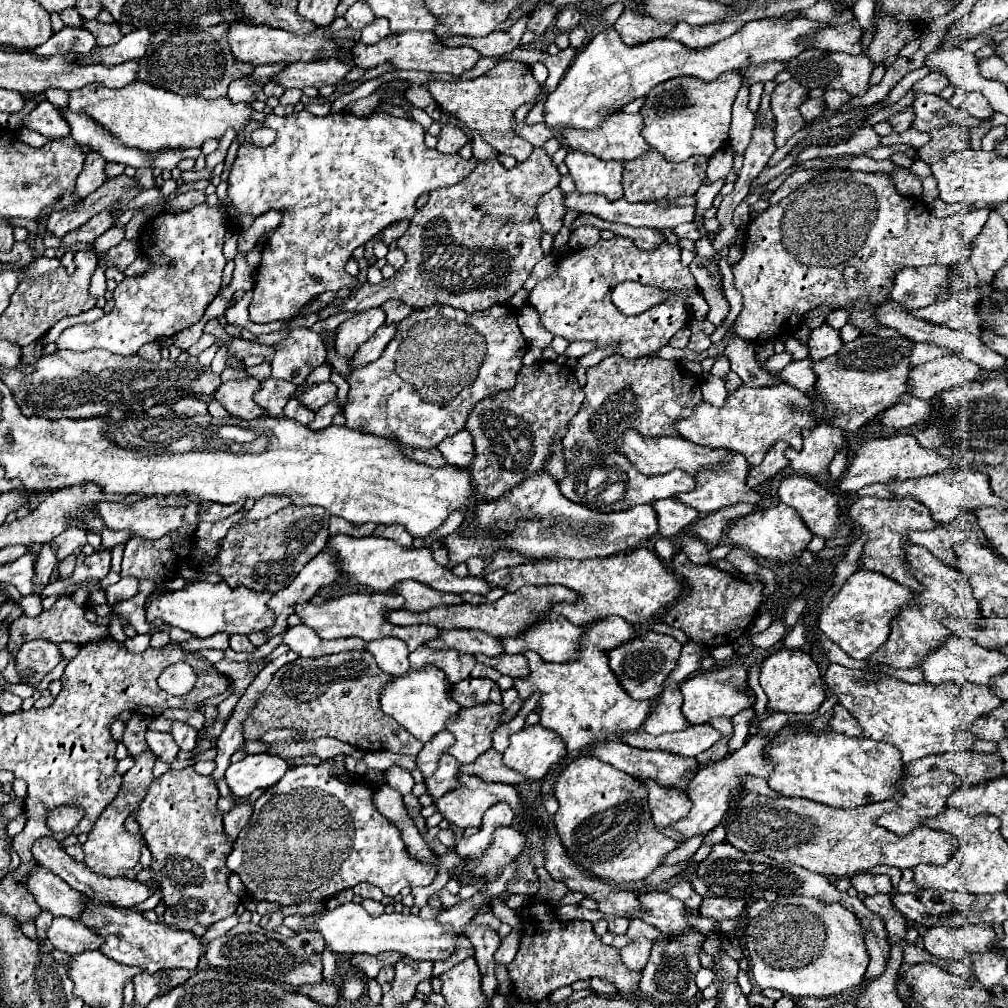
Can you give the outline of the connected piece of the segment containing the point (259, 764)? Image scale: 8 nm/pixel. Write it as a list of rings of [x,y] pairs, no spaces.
[[[255,754],[247,756],[237,764],[231,764],[225,772],[225,782],[235,796],[249,796],[257,788],[275,786],[285,772],[289,770],[289,762],[271,756],[271,754]]]

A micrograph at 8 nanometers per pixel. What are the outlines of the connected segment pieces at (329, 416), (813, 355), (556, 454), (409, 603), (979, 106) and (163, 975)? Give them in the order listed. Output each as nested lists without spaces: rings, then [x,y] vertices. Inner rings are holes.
[[[335,400],[335,402],[329,402],[327,406],[323,406],[321,410],[315,412],[315,420],[309,424],[309,428],[311,428],[311,430],[323,430],[323,428],[331,426],[331,420],[333,420],[333,416],[335,416],[337,412],[339,412],[337,400]]]
[[[823,324],[819,328],[815,328],[809,336],[809,358],[813,362],[823,360],[831,354],[837,354],[843,348],[843,340],[839,336],[839,330],[831,328],[829,324]]]
[[[555,442],[553,444],[553,458],[547,462],[545,470],[557,480],[561,482],[565,476],[567,476],[567,470],[565,470],[565,460],[563,460],[563,454],[561,454],[561,442]]]
[[[407,580],[407,582],[397,582],[395,588],[399,590],[399,594],[405,598],[405,608],[413,610],[413,612],[427,612],[435,606],[453,606],[453,604],[463,604],[465,600],[459,594],[447,594],[447,592],[439,592],[433,590],[431,586],[425,586],[421,582],[415,580]]]
[[[967,92],[967,98],[961,106],[965,112],[969,112],[971,116],[979,118],[979,120],[985,120],[993,114],[991,110],[991,104],[987,102],[987,98],[981,94],[981,92]]]
[[[169,968],[169,970],[159,970],[155,974],[143,972],[137,974],[133,978],[133,986],[135,986],[135,1002],[139,1006],[147,1006],[153,998],[163,996],[167,992],[171,992],[175,986],[181,986],[183,982],[187,982],[191,978],[193,972],[185,970],[185,968]]]

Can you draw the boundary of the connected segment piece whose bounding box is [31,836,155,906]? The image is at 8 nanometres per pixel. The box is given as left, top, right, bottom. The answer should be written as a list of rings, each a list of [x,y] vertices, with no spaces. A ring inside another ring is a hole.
[[[43,836],[37,842],[33,842],[31,852],[33,852],[33,858],[37,860],[37,864],[53,870],[53,874],[61,876],[71,888],[75,888],[75,890],[79,890],[87,896],[95,896],[95,898],[99,898],[103,902],[109,902],[109,904],[135,906],[139,902],[145,902],[155,890],[155,886],[149,884],[149,882],[137,882],[137,880],[129,880],[129,878],[103,878],[103,876],[87,870],[87,866],[83,862],[75,862],[71,856],[67,856],[65,850],[61,848],[61,844],[51,836]]]

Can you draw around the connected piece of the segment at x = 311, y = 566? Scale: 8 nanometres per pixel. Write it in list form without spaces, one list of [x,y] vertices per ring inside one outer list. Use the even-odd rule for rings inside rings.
[[[329,550],[319,552],[285,590],[273,594],[269,606],[275,610],[277,620],[275,626],[271,626],[271,630],[265,630],[265,634],[271,638],[283,632],[287,628],[287,616],[295,612],[293,606],[309,602],[319,588],[333,584],[337,578],[339,578],[339,568],[335,554]]]

